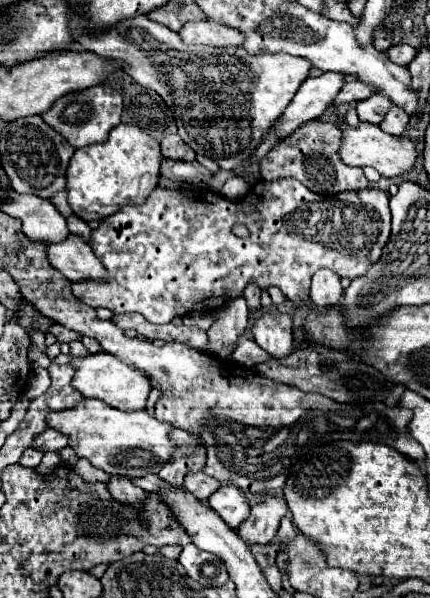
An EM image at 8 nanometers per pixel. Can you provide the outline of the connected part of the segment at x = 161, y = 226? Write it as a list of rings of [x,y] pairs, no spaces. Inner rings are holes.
[[[295,178],[275,182],[259,180],[239,202],[231,202],[209,190],[205,196],[205,190],[179,192],[155,188],[143,206],[123,206],[117,214],[105,218],[101,226],[93,230],[89,246],[109,270],[107,284],[83,282],[73,284],[71,288],[73,294],[87,306],[109,308],[113,314],[139,312],[153,324],[169,324],[173,318],[185,316],[193,310],[215,310],[227,298],[243,294],[247,282],[253,280],[261,290],[267,290],[273,284],[279,286],[289,300],[303,302],[309,298],[311,274],[315,274],[317,268],[325,266],[339,276],[355,280],[381,258],[389,234],[389,194],[377,188],[319,196]],[[235,224],[245,224],[249,228],[249,238],[235,236]]]

